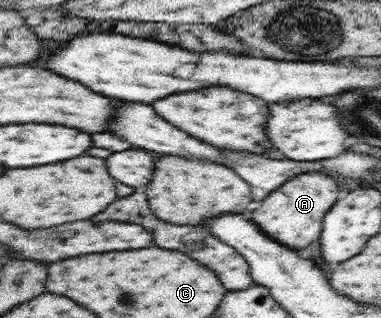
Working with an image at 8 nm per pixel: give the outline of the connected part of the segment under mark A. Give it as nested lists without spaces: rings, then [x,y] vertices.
[[[321,172],[299,174],[271,192],[263,204],[249,218],[264,230],[266,235],[281,245],[306,253],[312,242],[320,238],[325,213],[336,203],[339,186],[333,176]]]

